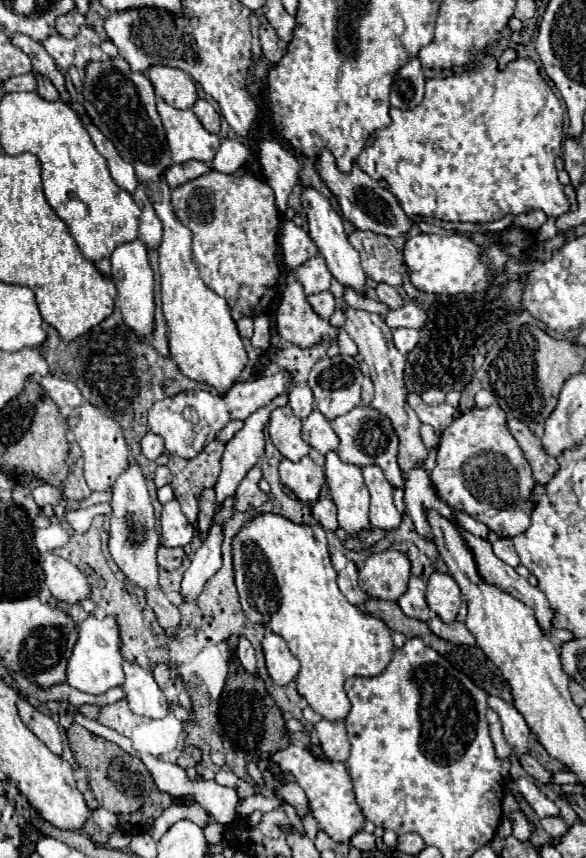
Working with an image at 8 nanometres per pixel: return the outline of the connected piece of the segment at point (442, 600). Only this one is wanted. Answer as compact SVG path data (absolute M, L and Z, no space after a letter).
M434 571L428 579L426 603L444 623L452 623L462 603L458 583L450 575Z

